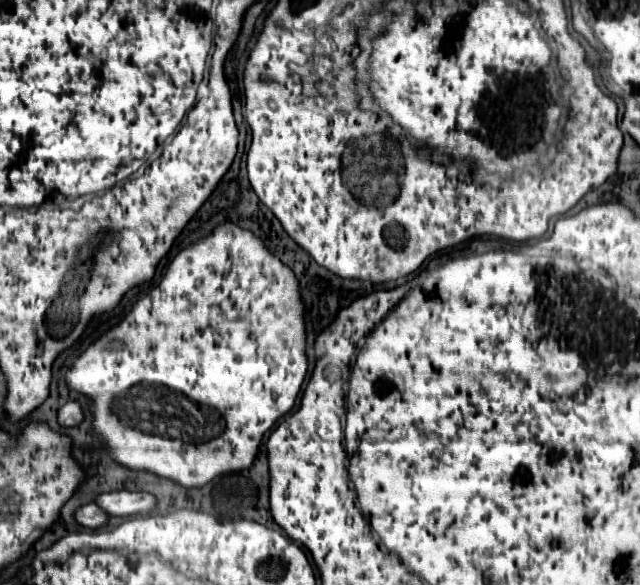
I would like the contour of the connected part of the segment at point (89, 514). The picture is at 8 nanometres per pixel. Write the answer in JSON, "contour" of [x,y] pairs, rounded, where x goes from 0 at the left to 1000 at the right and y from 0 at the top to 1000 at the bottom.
{"contour":[[[138,860],[138,863],[128,863],[128,867],[119,870],[116,887],[119,887],[125,897],[131,897],[131,901],[153,904],[153,901],[159,901],[159,897],[169,891],[169,880],[166,880],[150,860]]]}

